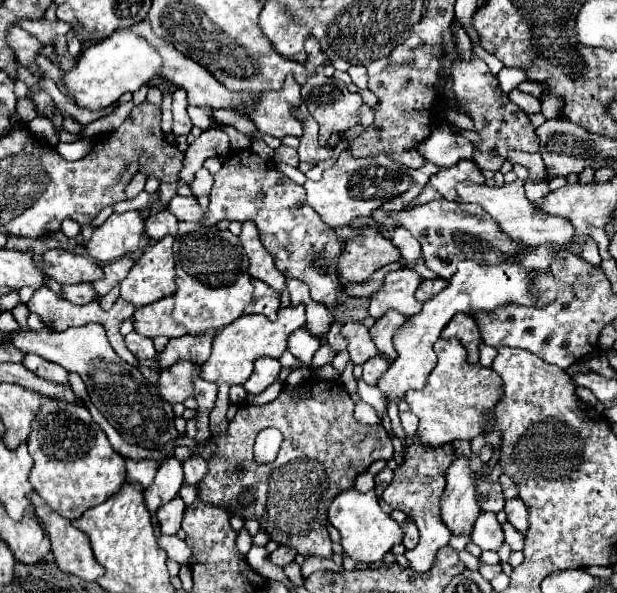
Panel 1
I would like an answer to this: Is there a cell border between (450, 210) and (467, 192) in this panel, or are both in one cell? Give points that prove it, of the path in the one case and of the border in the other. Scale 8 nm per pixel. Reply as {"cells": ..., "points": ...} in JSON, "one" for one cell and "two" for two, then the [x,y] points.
{"cells":"two","points":[[457,200],[460,203],[478,204],[494,219],[498,224],[499,230],[502,230],[502,233],[506,234],[511,242],[521,244],[523,248]]}

